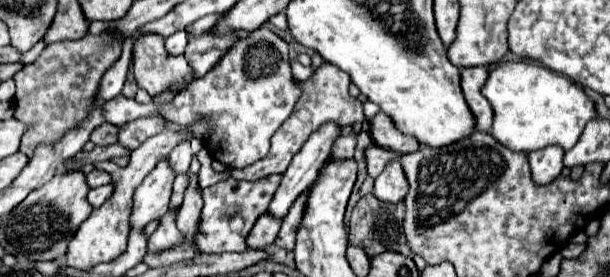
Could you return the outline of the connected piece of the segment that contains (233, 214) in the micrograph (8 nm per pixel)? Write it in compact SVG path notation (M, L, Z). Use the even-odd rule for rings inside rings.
M280 174L256 180L256 182L242 182L242 180L224 180L216 186L202 190L204 208L202 218L198 222L198 230L194 234L194 246L206 254L224 254L224 252L242 252L246 250L246 238L254 226L254 222L266 212L270 206L270 198L278 188Z

